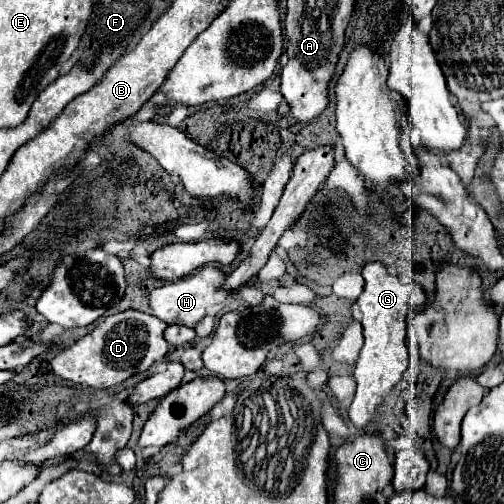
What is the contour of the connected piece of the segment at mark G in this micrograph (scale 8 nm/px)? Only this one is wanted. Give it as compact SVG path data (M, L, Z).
M379 261L365 263L363 267L365 291L357 299L357 307L361 313L365 345L357 359L353 377L357 381L357 393L349 407L349 419L357 429L367 429L385 403L387 395L395 389L395 385L403 379L403 373L409 367L407 353L407 315L413 307L419 307L427 301L427 295L419 283L403 285L399 277L387 273L387 267Z

